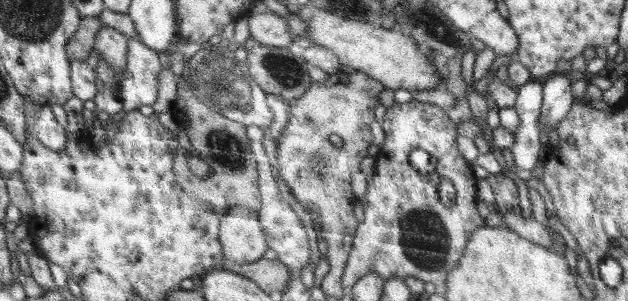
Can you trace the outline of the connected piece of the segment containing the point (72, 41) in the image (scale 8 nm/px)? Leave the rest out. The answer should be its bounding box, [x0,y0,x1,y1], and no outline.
[66,17,103,62]

